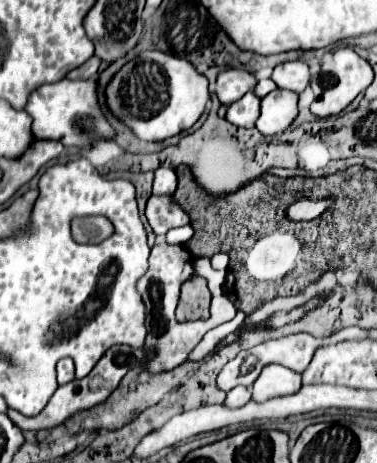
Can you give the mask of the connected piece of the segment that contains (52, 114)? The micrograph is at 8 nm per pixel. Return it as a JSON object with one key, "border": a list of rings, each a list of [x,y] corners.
{"border":[[[59,80],[55,84],[43,84],[29,96],[29,104],[25,110],[33,118],[33,134],[39,140],[59,140],[65,148],[75,146],[87,150],[95,140],[111,140],[115,138],[113,126],[101,112],[101,104],[97,100],[97,80]]]}

